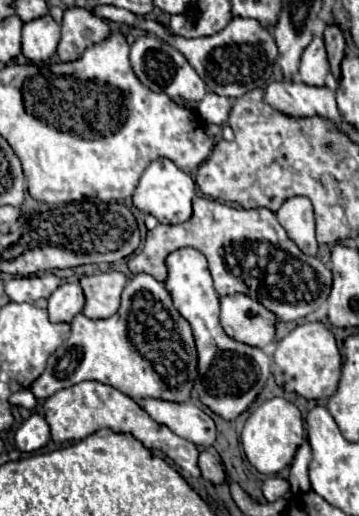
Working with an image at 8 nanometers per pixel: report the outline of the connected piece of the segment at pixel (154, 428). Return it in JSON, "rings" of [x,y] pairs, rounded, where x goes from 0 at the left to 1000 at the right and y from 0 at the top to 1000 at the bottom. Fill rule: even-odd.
{"rings":[[[223,740],[223,744],[206,744],[195,752],[156,760],[150,767],[139,767],[117,783],[117,791],[123,791],[123,810],[145,833],[145,853],[156,860],[223,857],[240,845],[251,845],[262,837],[284,837],[284,833],[345,837],[345,841],[368,841],[407,868],[457,876],[490,903],[501,903],[507,911],[524,911],[540,926],[557,926],[557,907],[552,907],[557,872],[546,868],[546,860],[524,857],[513,849],[496,849],[474,829],[423,814],[412,806],[412,798],[379,775],[368,775],[362,767],[340,764],[334,756],[323,756],[312,748],[279,744],[279,740]]]}

